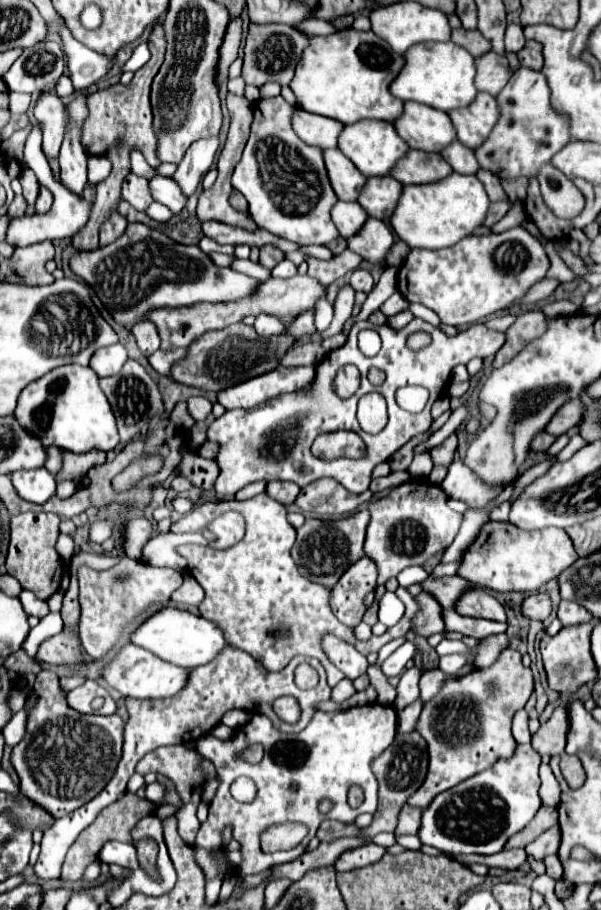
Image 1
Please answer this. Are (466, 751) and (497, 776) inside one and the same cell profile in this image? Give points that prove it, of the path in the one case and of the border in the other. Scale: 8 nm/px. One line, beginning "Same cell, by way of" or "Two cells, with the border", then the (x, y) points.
Two cells, with the border (450, 789), (458, 786), (463, 780), (479, 774), (479, 772), (489, 770), (500, 759), (512, 758), (512, 755), (515, 755), (516, 752), (516, 745)

